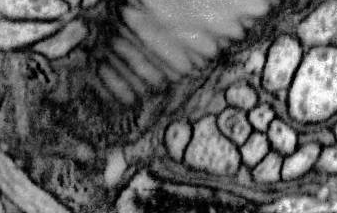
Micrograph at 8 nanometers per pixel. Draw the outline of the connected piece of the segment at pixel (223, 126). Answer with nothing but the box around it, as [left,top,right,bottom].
[217,107,253,147]

